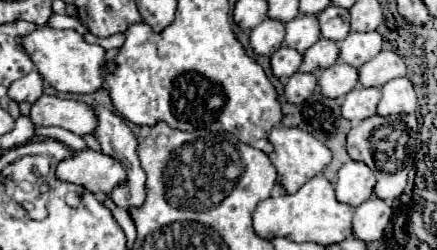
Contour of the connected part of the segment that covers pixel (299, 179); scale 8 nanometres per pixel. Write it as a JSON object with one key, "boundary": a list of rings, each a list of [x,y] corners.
{"boundary":[[[274,126],[274,130],[270,132],[268,138],[276,152],[270,156],[278,178],[282,182],[282,188],[286,194],[294,194],[298,192],[310,178],[314,178],[316,174],[324,172],[324,168],[332,162],[332,152],[324,142],[318,142],[318,138],[314,138],[312,134],[306,134],[306,130],[298,130],[298,128],[286,128],[286,126]]]}

